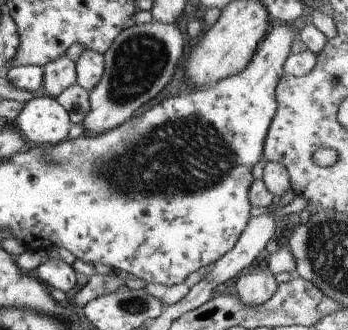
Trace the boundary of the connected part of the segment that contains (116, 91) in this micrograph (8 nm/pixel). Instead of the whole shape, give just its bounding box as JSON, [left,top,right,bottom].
[82,19,183,136]

